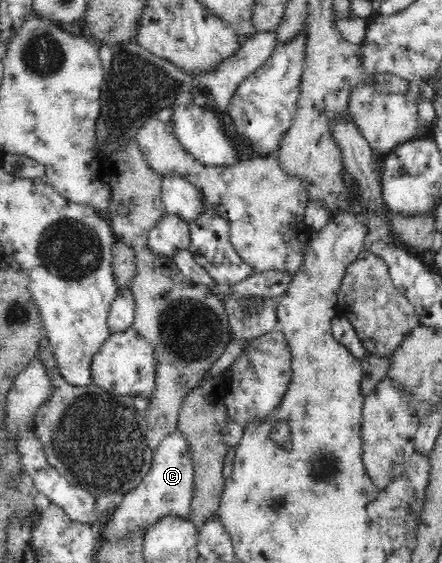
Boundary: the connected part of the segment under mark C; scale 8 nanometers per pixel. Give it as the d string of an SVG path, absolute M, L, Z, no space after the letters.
M177 428L173 434L165 437L155 450L151 470L139 485L125 494L123 502L103 525L100 535L104 539L120 539L133 531L143 531L144 534L148 526L169 514L189 520L193 506L194 476L195 466L189 442Z

